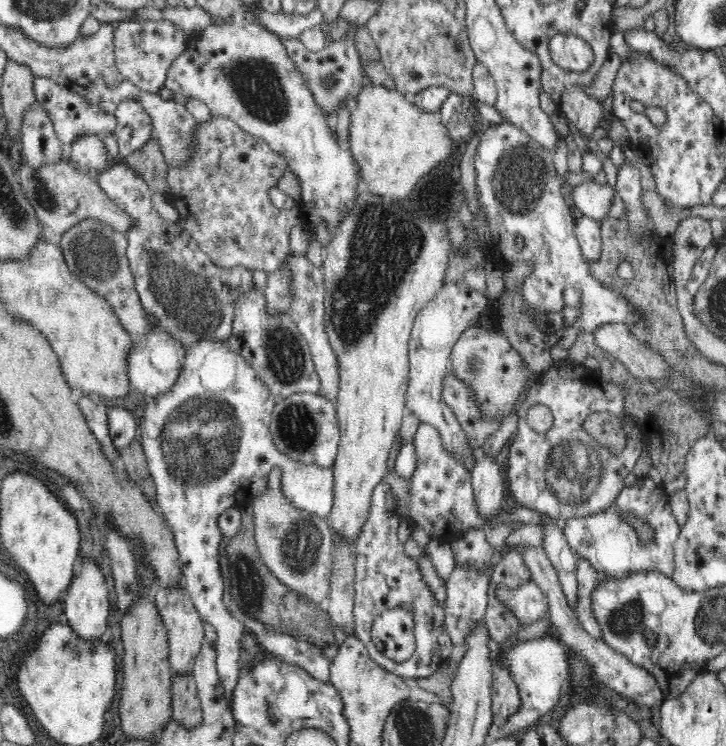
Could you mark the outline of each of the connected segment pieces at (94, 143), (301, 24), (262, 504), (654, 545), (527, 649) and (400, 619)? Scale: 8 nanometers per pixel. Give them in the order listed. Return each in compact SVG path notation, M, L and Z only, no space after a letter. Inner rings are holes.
M84 134L84 136L76 138L67 147L67 155L80 168L88 168L91 176L104 172L104 168L111 163L103 140L93 134Z
M257 7L253 9L257 22L262 24L268 32L279 37L290 37L292 39L305 32L307 29L320 26L324 22L324 17L318 9L312 10L306 15L293 15L279 12L266 12Z
M274 466L268 475L268 492L252 499L255 542L271 574L284 587L304 596L309 603L318 604L328 596L333 572L332 530L327 518L318 518L310 512L295 508L280 490L281 470Z
M638 479L629 487L622 488L616 503L606 511L588 516L572 516L566 521L566 526L563 529L568 545L576 554L588 560L596 571L606 573L608 577L614 578L626 577L632 572L658 572L666 577L673 577L675 570L674 543L680 532L681 527L672 515L668 495L663 491L662 486L648 479ZM628 513L634 513L637 518L645 520L655 530L655 540L652 543L646 543L638 538L638 533L634 531L634 527L628 521L624 521L624 515Z
M554 635L526 642L514 644L508 651L497 654L501 657L501 664L509 670L510 676L516 683L520 708L508 718L508 730L524 730L524 728L536 727L541 724L544 717L550 716L552 708L558 704L564 682L568 680L567 647Z
M401 603L390 610L383 610L375 619L371 628L371 638L376 649L384 656L396 662L404 662L412 656L416 648L414 612Z

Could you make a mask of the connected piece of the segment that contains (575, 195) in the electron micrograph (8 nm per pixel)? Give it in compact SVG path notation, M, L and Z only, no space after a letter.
M586 181L575 186L571 192L573 206L580 214L596 219L598 222L608 218L608 210L614 198L610 186L600 186L594 181Z

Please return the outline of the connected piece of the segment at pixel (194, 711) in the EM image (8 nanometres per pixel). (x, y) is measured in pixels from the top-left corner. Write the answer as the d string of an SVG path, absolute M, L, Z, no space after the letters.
M194 673L174 674L171 686L172 718L184 729L192 730L202 722L201 704Z

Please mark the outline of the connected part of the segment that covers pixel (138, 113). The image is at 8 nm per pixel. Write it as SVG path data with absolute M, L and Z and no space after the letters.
M128 99L120 103L114 116L116 117L115 134L121 158L143 148L144 144L155 135L150 115L136 99Z

